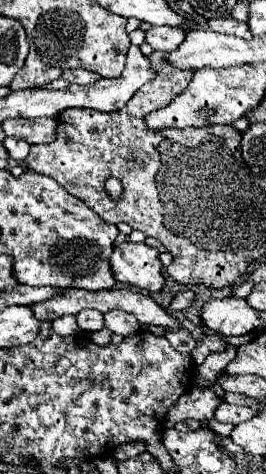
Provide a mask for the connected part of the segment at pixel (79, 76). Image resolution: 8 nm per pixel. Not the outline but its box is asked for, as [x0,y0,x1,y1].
[63,69,101,85]

